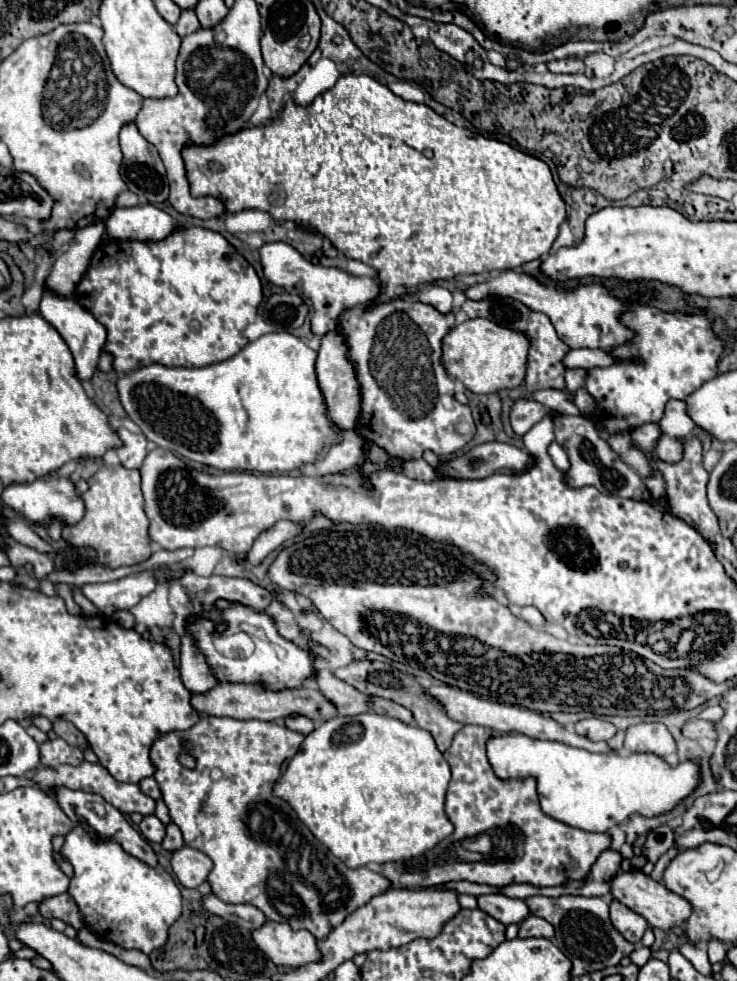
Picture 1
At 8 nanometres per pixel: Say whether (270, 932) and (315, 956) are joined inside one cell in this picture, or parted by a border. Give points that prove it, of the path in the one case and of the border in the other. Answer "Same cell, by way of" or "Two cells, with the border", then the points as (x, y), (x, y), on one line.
Same cell, by way of (278, 956)

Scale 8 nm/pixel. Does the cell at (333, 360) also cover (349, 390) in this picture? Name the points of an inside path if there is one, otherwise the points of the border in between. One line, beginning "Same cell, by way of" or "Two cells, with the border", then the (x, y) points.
Same cell, by way of (348, 373)

